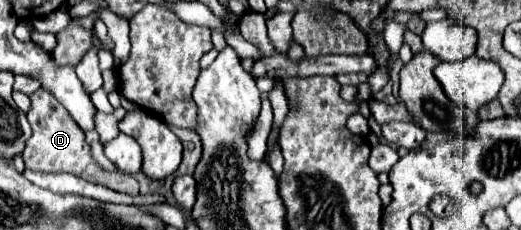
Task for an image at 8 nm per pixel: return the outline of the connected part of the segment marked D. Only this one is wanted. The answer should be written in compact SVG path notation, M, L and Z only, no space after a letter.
M44 88L36 90L30 96L31 106L28 112L28 122L32 126L32 136L26 142L26 148L22 152L26 168L40 170L40 172L70 172L84 180L104 184L112 190L124 192L124 194L138 194L138 180L126 172L106 172L102 166L92 158L90 146L84 140L84 130L72 120L68 110Z

